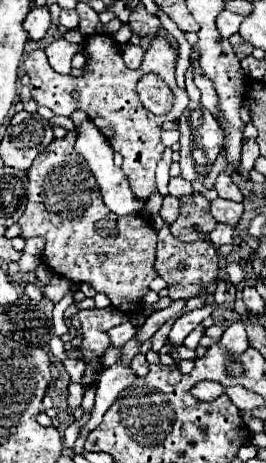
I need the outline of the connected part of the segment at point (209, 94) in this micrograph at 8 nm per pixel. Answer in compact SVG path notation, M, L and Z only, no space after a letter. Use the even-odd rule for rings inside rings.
M195 64L195 84L197 84L197 88L201 90L201 104L203 104L209 112L213 112L213 116L219 120L221 116L217 114L217 94L215 94L215 90L213 90L213 84L201 74L199 64Z

